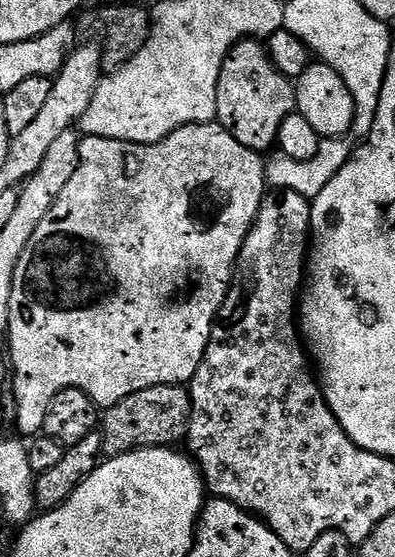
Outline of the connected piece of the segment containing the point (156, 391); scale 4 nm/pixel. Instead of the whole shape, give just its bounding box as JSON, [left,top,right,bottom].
[102,386,191,457]

